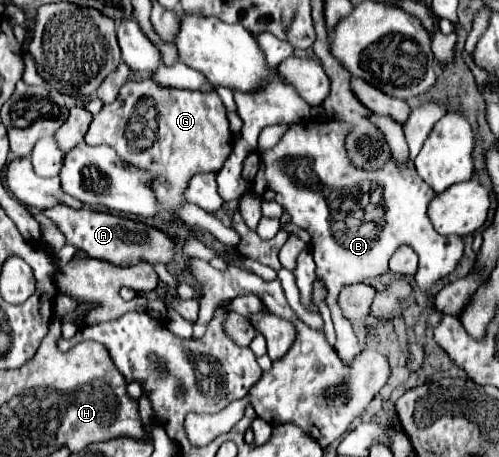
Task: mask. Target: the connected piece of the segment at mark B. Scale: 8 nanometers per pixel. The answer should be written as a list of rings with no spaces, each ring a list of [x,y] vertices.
[[[427,103],[415,109],[403,123],[409,157],[403,167],[391,157],[381,169],[369,171],[353,165],[349,159],[345,139],[351,125],[345,121],[311,121],[289,125],[281,141],[261,153],[261,165],[253,189],[263,199],[281,203],[301,229],[311,235],[311,251],[315,259],[317,281],[325,287],[325,303],[337,331],[335,351],[347,365],[355,361],[363,347],[353,333],[351,323],[341,315],[337,297],[343,285],[357,285],[389,271],[389,259],[397,247],[409,245],[419,259],[415,280],[427,289],[437,279],[449,275],[463,255],[461,237],[441,235],[433,229],[427,217],[427,205],[435,191],[417,175],[413,159],[423,147],[431,127],[445,115],[443,105]]]

